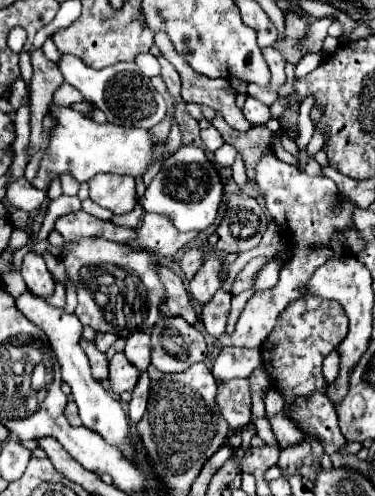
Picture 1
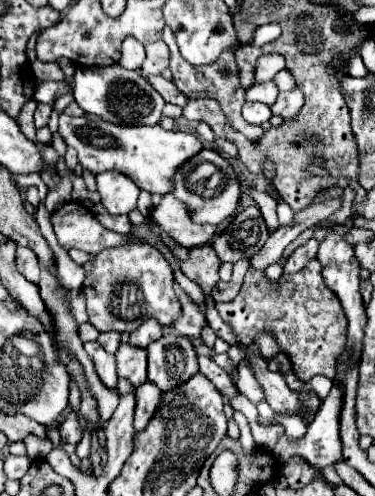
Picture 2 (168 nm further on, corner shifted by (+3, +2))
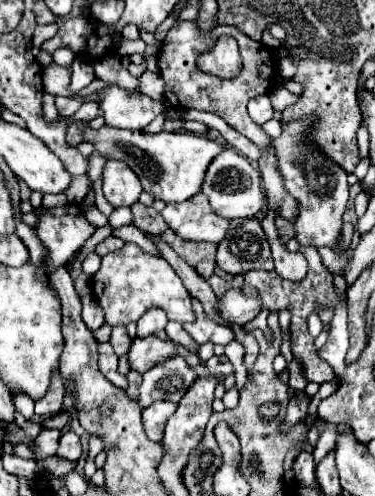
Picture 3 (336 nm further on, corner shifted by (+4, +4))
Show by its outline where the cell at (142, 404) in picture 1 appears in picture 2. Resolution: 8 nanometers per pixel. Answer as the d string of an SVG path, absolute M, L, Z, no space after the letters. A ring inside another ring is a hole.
M148 380L136 388L136 412L134 412L136 430L144 430L144 426L156 412L160 398L162 398L162 392L158 390L158 386L152 386L152 382Z

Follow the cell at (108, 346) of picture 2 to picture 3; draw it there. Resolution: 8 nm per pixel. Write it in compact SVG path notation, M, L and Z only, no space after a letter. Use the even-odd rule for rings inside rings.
M115 326L115 328L113 328L111 344L113 344L117 356L123 356L123 354L129 352L129 348L131 348L131 336L127 334L125 326Z

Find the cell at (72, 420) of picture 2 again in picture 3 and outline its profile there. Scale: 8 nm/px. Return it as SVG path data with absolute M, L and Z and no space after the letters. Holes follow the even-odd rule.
M67 430L59 438L59 450L57 456L67 458L67 460L79 460L81 458L81 440L73 430Z

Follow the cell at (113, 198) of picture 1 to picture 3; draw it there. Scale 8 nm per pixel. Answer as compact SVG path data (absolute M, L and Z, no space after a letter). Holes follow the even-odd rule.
M121 160L107 162L103 170L103 192L105 198L113 208L119 206L133 206L139 200L139 194L143 192L139 176L127 168Z

